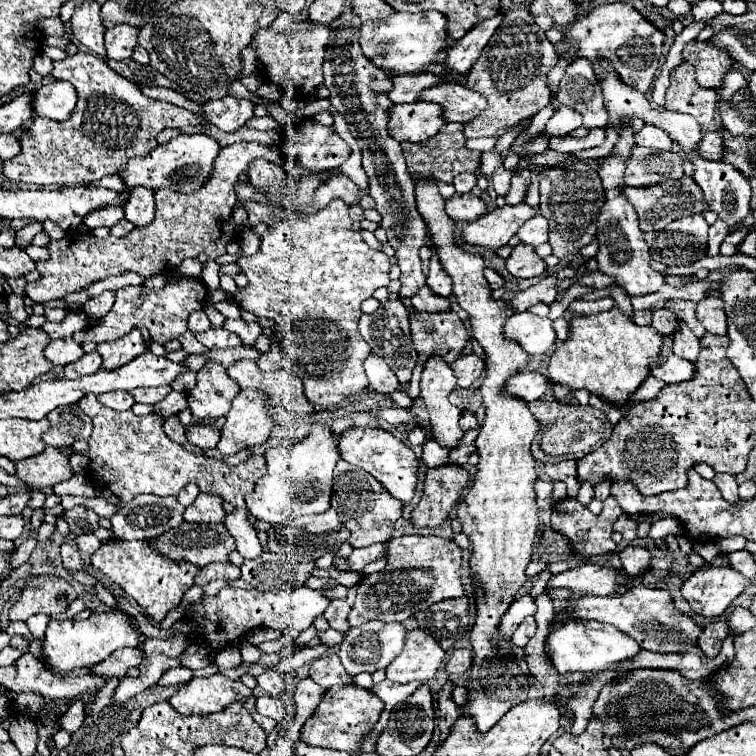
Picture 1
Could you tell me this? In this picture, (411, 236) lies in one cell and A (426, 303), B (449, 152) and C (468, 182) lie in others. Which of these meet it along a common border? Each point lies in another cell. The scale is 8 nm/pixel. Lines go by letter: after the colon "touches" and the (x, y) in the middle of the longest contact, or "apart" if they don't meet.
A: touches (416, 291)
B: touches (405, 161)
C: apart

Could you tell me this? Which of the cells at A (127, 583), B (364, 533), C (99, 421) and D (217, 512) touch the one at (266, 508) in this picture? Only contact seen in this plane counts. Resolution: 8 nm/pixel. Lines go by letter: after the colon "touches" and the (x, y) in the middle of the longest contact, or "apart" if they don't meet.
A: apart
B: touches (332, 482)
C: touches (253, 488)
D: apart

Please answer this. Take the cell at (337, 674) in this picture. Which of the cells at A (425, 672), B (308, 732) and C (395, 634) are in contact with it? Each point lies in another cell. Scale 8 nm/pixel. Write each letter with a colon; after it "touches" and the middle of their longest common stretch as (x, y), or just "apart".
A: apart
B: touches (338, 685)
C: touches (342, 663)

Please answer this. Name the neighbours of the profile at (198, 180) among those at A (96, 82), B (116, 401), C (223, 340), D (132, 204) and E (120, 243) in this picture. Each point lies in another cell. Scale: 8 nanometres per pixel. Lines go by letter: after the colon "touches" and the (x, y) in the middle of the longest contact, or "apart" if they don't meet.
A: touches (138, 156)
B: apart
C: apart
D: touches (143, 186)
E: touches (199, 188)

